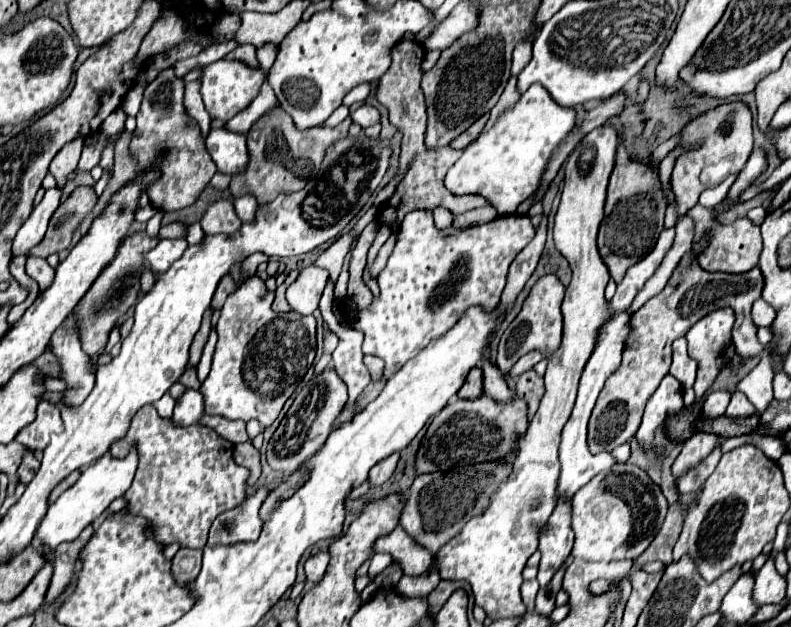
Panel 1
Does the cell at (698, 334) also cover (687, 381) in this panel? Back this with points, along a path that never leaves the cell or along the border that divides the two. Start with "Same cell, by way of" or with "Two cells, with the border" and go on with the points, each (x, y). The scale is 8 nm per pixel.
Two cells, with the border (685, 337), (688, 341), (687, 349), (689, 355), (694, 360), (698, 361), (698, 371), (693, 388)

